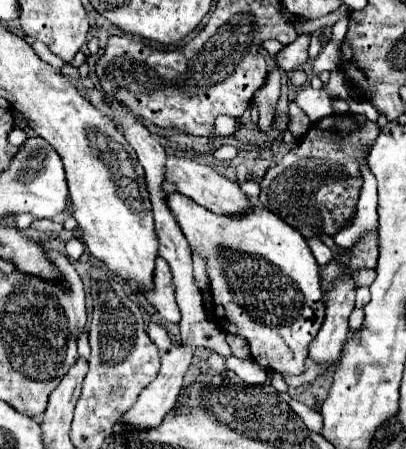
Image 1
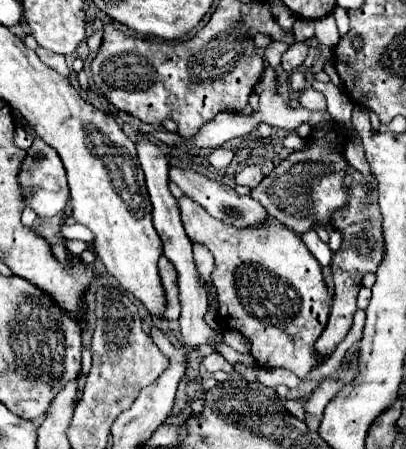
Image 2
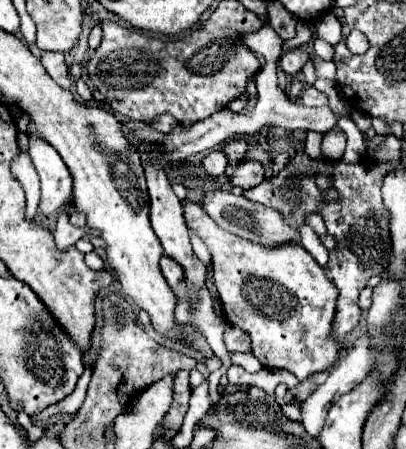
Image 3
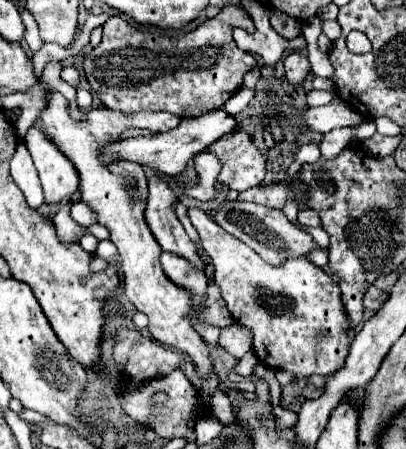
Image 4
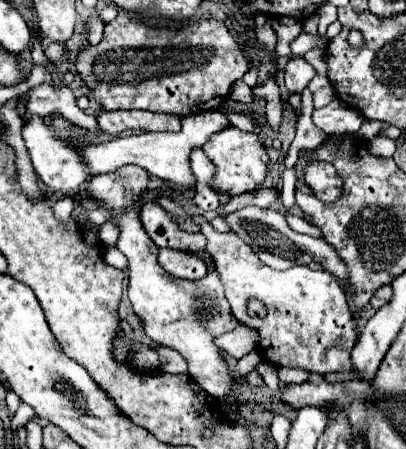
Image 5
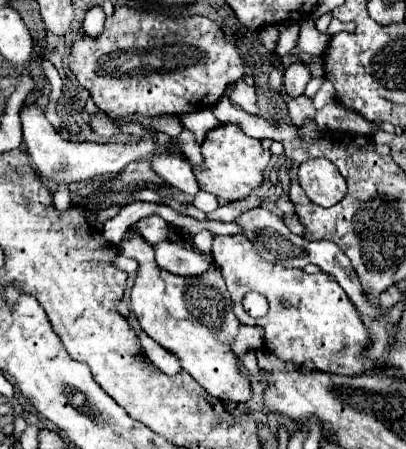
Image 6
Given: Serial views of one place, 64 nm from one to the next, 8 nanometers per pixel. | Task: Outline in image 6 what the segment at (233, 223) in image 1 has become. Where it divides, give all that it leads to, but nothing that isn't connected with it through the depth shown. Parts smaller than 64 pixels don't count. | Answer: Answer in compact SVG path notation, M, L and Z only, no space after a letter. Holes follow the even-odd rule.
M240 234L212 236L212 240L212 258L222 270L236 318L242 324L254 324L264 328L264 346L270 354L294 364L312 362L316 370L328 374L356 376L364 370L372 370L360 364L360 348L368 344L368 332L364 332L364 322L360 320L356 306L348 300L346 292L340 288L334 276L328 276L326 272L306 274L298 268L280 268L274 264L266 264L258 256L250 240ZM248 292L260 292L268 300L270 310L264 318L252 320L244 312L242 298Z

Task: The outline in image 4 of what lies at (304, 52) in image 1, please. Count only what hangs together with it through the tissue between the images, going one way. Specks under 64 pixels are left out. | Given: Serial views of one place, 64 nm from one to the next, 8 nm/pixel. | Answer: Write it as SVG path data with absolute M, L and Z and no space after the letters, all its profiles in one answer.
M290 52L284 58L284 72L286 72L286 80L294 86L302 84L306 74L310 72L310 62L306 58L306 54L302 52Z

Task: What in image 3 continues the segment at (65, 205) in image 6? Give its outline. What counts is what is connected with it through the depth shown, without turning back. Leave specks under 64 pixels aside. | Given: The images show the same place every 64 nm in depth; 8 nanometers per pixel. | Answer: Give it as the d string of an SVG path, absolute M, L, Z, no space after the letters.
M62 212L60 218L58 218L58 226L56 226L56 232L54 232L54 240L56 240L56 246L58 250L68 250L76 240L80 240L80 236L84 232L92 232L90 228L76 228L68 222L68 214Z

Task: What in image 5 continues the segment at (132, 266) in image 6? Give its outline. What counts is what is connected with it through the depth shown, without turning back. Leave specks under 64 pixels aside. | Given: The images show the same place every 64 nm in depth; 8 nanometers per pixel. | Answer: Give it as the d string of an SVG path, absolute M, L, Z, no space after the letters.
M104 246L104 260L110 264L110 266L116 266L120 270L124 270L128 266L128 260L126 256L116 248L116 246Z

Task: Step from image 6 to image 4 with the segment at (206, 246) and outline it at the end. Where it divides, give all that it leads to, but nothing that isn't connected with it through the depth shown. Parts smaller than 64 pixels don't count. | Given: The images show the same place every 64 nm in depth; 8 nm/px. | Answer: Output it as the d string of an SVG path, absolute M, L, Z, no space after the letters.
M150 176L148 178L148 204L146 204L146 222L154 234L154 238L158 240L158 244L162 246L164 252L176 254L184 260L188 260L190 264L194 264L198 270L204 268L204 260L198 256L192 240L188 238L184 226L180 224L178 216L176 216L176 204L178 204L178 196L174 194L174 190L158 176Z

